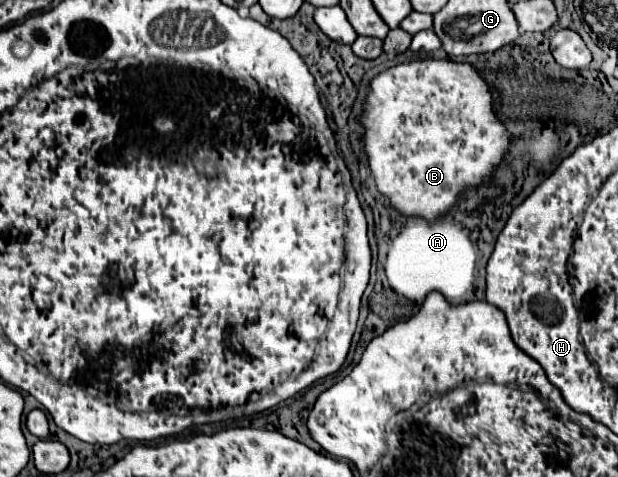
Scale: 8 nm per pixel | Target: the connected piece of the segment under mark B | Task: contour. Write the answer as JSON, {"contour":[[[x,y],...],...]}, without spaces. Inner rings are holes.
{"contour":[[[424,59],[396,65],[382,71],[370,83],[370,93],[364,111],[364,147],[370,157],[370,169],[378,191],[386,195],[394,209],[404,215],[418,215],[436,219],[444,215],[460,197],[464,189],[478,187],[490,181],[496,165],[510,149],[506,127],[492,111],[492,95],[486,81],[468,63],[454,63],[448,59]]]}

